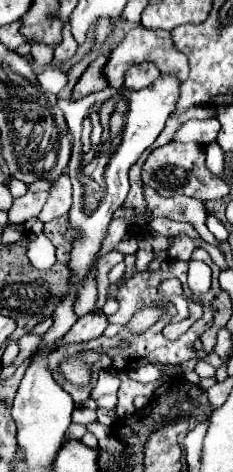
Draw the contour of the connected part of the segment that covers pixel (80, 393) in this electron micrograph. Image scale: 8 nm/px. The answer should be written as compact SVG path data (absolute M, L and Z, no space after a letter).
M64 383L64 389L72 395L72 399L74 399L74 403L76 403L76 405L82 405L84 401L88 401L88 399L90 399L90 389L76 389L76 387L66 385L66 383Z

